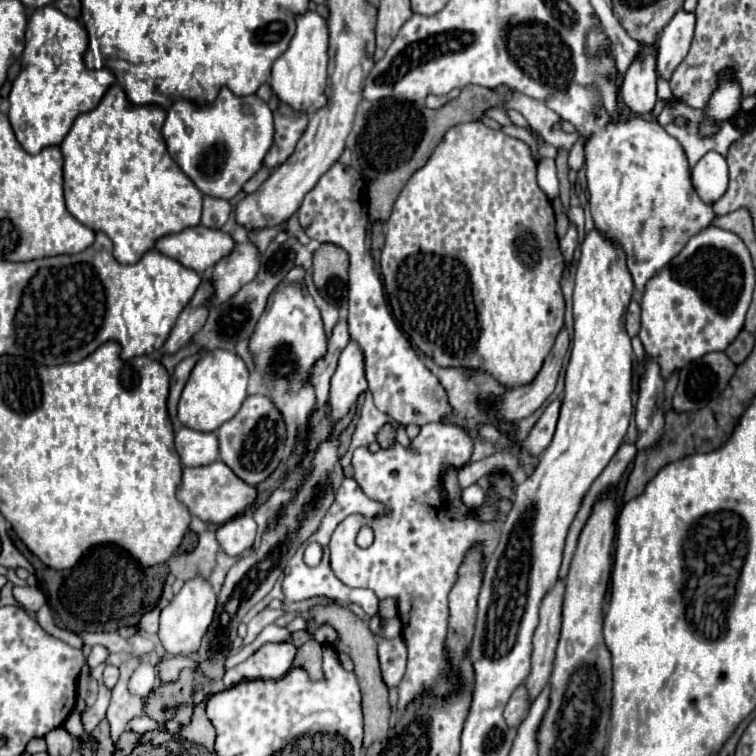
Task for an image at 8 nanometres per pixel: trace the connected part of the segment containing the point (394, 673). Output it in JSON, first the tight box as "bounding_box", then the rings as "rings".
{"bounding_box":[378,637,406,687],"rings":[[[402,637],[382,641],[378,645],[378,657],[380,657],[380,669],[382,679],[386,687],[398,687],[400,679],[406,671],[406,643]]]}

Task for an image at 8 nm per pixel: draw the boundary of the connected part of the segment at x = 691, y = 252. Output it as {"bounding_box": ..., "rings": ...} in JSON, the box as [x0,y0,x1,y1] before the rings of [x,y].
{"bounding_box":[638,227,754,379],"rings":[[[708,227],[694,235],[688,245],[672,259],[672,263],[650,279],[640,301],[642,329],[638,337],[642,339],[648,357],[654,357],[660,363],[662,375],[666,379],[672,375],[672,371],[682,369],[684,365],[694,359],[700,359],[706,353],[724,351],[736,339],[736,335],[744,327],[744,315],[752,299],[752,287],[754,267],[748,249],[744,247],[744,241],[732,231],[724,231],[718,227]]]}

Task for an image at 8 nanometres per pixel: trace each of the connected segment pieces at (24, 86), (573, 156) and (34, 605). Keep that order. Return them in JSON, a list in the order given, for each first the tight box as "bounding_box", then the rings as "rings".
[{"bounding_box":[8,5,116,153],"rings":[[[54,5],[40,7],[32,13],[26,29],[26,49],[20,61],[22,69],[8,95],[8,117],[14,135],[28,153],[38,153],[50,145],[60,145],[74,119],[80,113],[92,111],[108,87],[116,81],[112,71],[90,71],[84,65],[86,47],[88,33],[80,21],[70,19]]]},{"bounding_box":[568,135,586,171],"rings":[[[582,135],[582,137],[574,143],[574,147],[572,147],[572,151],[570,151],[568,167],[574,169],[574,171],[578,171],[578,169],[582,167],[582,163],[584,163],[584,145],[586,145],[586,137]]]},{"bounding_box":[14,587,46,611],"rings":[[[14,587],[14,599],[26,609],[26,611],[38,611],[46,599],[44,595],[40,593],[40,589],[36,587]]]}]

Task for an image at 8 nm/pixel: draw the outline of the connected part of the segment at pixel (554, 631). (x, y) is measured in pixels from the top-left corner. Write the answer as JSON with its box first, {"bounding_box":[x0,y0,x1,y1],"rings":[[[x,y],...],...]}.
{"bounding_box":[526,581,564,699],"rings":[[[556,581],[552,591],[544,597],[540,609],[540,625],[534,633],[534,653],[532,653],[532,671],[526,679],[530,699],[536,699],[552,675],[556,645],[560,639],[562,627],[562,599],[564,599],[564,581]]]}

